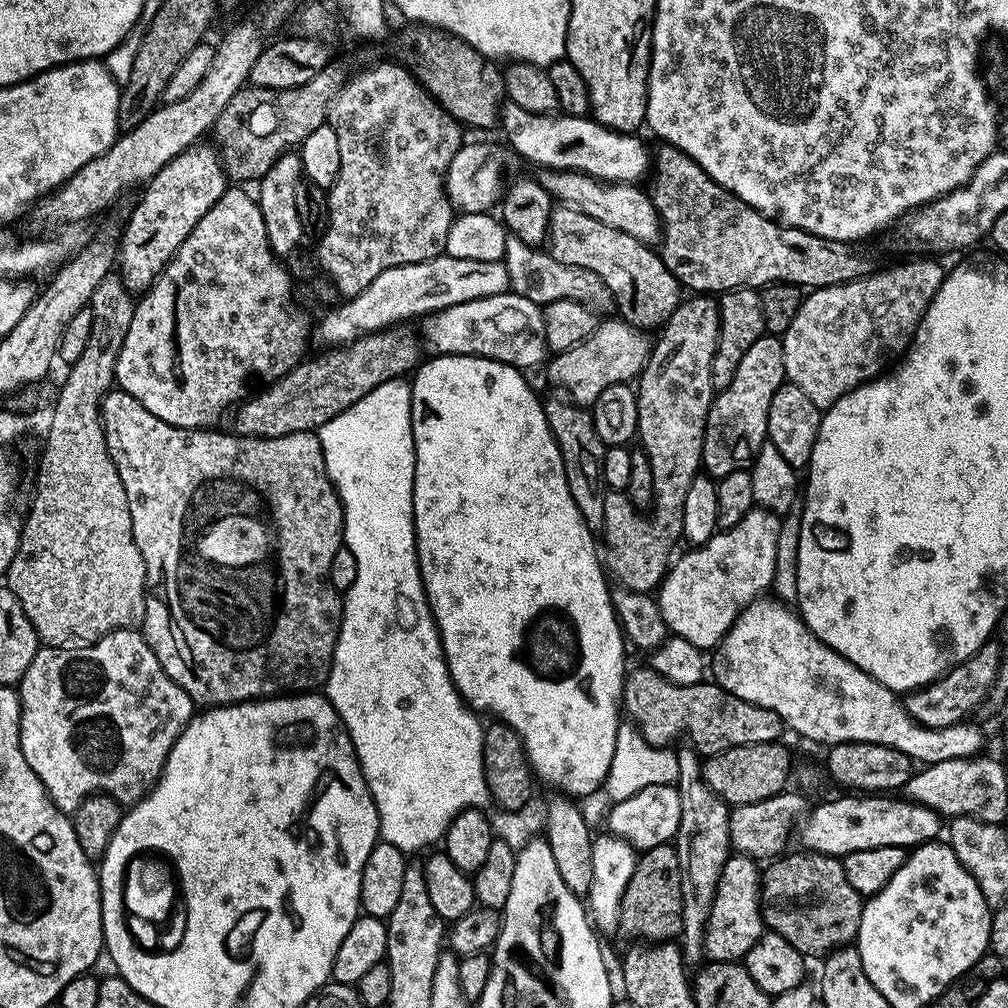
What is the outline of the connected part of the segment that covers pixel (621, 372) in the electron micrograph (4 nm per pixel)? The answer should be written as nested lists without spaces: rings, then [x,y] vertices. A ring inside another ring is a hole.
[[[604,318],[596,325],[596,329],[590,336],[584,339],[584,343],[574,346],[565,352],[557,352],[547,361],[548,380],[556,388],[561,388],[563,395],[574,404],[581,406],[591,406],[606,390],[606,386],[615,384],[627,384],[635,381],[644,370],[644,365],[648,363],[648,357],[651,356],[654,347],[653,341],[648,341],[649,333],[642,328],[636,328],[619,318]]]

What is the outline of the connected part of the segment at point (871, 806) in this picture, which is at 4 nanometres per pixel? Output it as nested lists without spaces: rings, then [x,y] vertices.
[[[840,794],[837,800],[828,800],[803,817],[798,828],[798,840],[809,852],[820,852],[824,856],[843,858],[854,850],[874,850],[874,846],[898,846],[905,850],[917,848],[919,844],[931,844],[942,832],[942,818],[934,810],[917,804],[907,798],[899,798],[892,794]]]

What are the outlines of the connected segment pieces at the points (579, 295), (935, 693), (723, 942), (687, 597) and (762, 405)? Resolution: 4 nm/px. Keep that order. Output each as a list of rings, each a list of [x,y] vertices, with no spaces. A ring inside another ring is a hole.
[[[511,234],[506,238],[503,262],[511,291],[517,292],[522,298],[530,298],[535,304],[543,306],[555,300],[573,300],[597,314],[613,311],[610,286],[606,286],[606,282],[602,282],[594,270],[586,270],[582,266],[566,266],[566,262],[558,262],[558,258],[554,258],[551,252],[522,242]]]
[[[999,643],[983,644],[973,656],[960,661],[959,664],[953,664],[939,680],[933,680],[932,683],[907,693],[902,700],[904,708],[911,714],[912,719],[927,728],[945,728],[967,721],[971,717],[968,715],[984,699],[987,701],[991,697],[1000,673],[1001,651]]]
[[[729,855],[726,866],[722,866],[720,881],[714,894],[708,924],[704,928],[704,956],[712,962],[740,962],[745,954],[758,942],[766,929],[764,914],[760,907],[762,868],[750,856]]]
[[[754,506],[746,514],[746,518],[742,518],[742,522],[717,531],[705,544],[688,550],[692,552],[686,553],[677,564],[675,561],[669,567],[658,589],[658,603],[671,635],[680,636],[701,650],[712,650],[719,645],[724,635],[732,629],[734,621],[740,617],[740,612],[761,599],[772,587],[780,522],[781,517],[769,508]]]
[[[762,335],[754,346],[750,346],[750,350],[746,350],[734,374],[734,382],[719,389],[709,406],[700,458],[707,475],[719,478],[751,469],[768,438],[766,418],[770,414],[774,390],[781,388],[784,383],[784,341],[779,336]]]

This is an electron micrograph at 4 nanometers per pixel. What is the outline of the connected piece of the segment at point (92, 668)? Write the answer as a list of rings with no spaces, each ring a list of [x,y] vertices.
[[[136,630],[112,632],[108,636],[103,636],[101,640],[91,641],[90,646],[65,646],[63,648],[42,646],[34,654],[34,662],[30,662],[26,674],[21,678],[18,691],[20,694],[22,754],[26,758],[26,762],[30,762],[30,770],[34,770],[34,774],[38,774],[38,778],[54,802],[54,806],[58,806],[58,810],[69,814],[76,812],[80,803],[88,796],[97,794],[113,796],[121,806],[137,804],[145,794],[152,790],[160,775],[164,773],[164,767],[174,742],[178,742],[182,730],[192,721],[194,715],[194,702],[190,698],[190,694],[186,694],[186,690],[182,690],[182,686],[178,686],[178,682],[174,682],[174,678],[170,678],[170,674],[166,674],[166,670],[162,670],[162,662],[158,662],[154,650],[150,650],[147,640]]]

